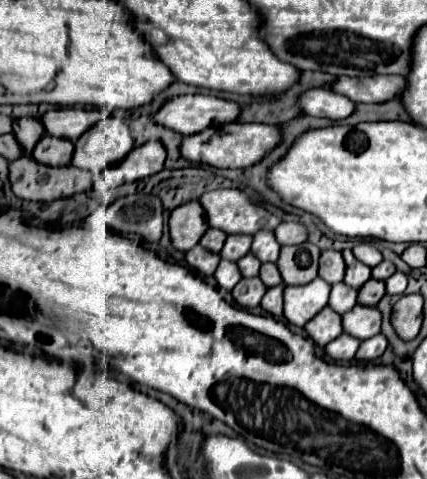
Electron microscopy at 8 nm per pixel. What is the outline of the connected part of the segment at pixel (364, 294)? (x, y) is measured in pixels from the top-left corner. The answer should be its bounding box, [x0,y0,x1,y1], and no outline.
[359,280,385,306]

